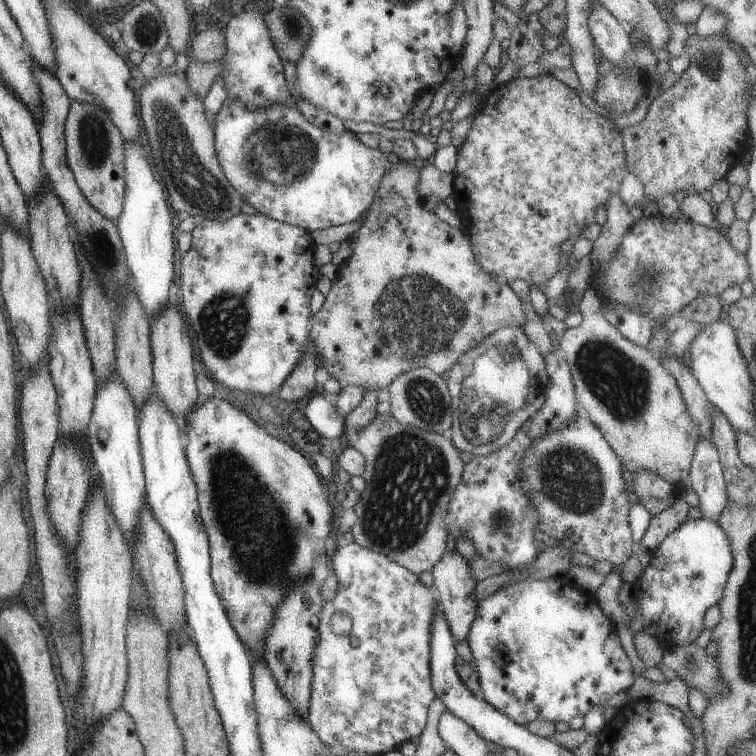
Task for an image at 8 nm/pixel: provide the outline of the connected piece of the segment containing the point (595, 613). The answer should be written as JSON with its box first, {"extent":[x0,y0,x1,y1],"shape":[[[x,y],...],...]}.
{"extent":[467,575,635,727],"shape":[[[530,575],[528,579],[509,583],[505,588],[483,599],[476,608],[476,619],[470,628],[467,641],[470,650],[472,650],[474,665],[479,673],[481,699],[494,706],[494,709],[516,724],[524,727],[528,725],[528,722],[534,720],[546,720],[546,722],[558,724],[560,722],[569,723],[574,717],[585,717],[594,706],[606,702],[608,698],[618,694],[618,692],[628,691],[635,681],[632,664],[630,664],[630,660],[622,647],[613,621],[604,614],[594,596],[586,595],[582,589],[578,589],[572,581],[565,577],[551,578],[550,576],[548,579],[536,579]]]}

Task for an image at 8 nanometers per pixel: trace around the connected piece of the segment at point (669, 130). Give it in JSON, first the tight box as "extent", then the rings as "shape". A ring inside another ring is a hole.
{"extent":[621,32,751,202],"shape":[[[724,32],[706,37],[698,33],[689,36],[682,54],[690,61],[688,70],[672,88],[655,97],[648,110],[642,113],[640,122],[621,130],[627,169],[642,182],[647,202],[656,202],[666,194],[673,196],[677,190],[683,190],[686,196],[701,194],[742,162],[751,140],[747,116],[747,93],[751,85],[740,60],[740,51],[741,47],[732,43]]]}

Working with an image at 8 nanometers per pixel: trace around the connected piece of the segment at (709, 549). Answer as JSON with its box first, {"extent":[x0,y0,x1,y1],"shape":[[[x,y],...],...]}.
{"extent":[633,518,734,646],"shape":[[[694,518],[686,520],[676,530],[670,532],[656,550],[652,551],[652,560],[641,575],[637,584],[633,586],[634,598],[638,598],[640,612],[642,612],[642,630],[654,636],[660,644],[666,646],[686,646],[692,644],[705,630],[703,617],[710,606],[715,606],[722,600],[724,588],[732,570],[734,560],[730,540],[718,522],[710,518]]]}

